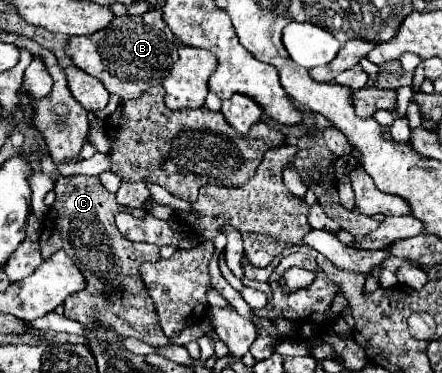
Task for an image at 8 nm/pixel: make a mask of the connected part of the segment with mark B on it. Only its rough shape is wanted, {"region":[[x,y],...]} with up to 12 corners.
{"region":[[115,16],[65,54],[119,98],[157,86],[177,46]]}

